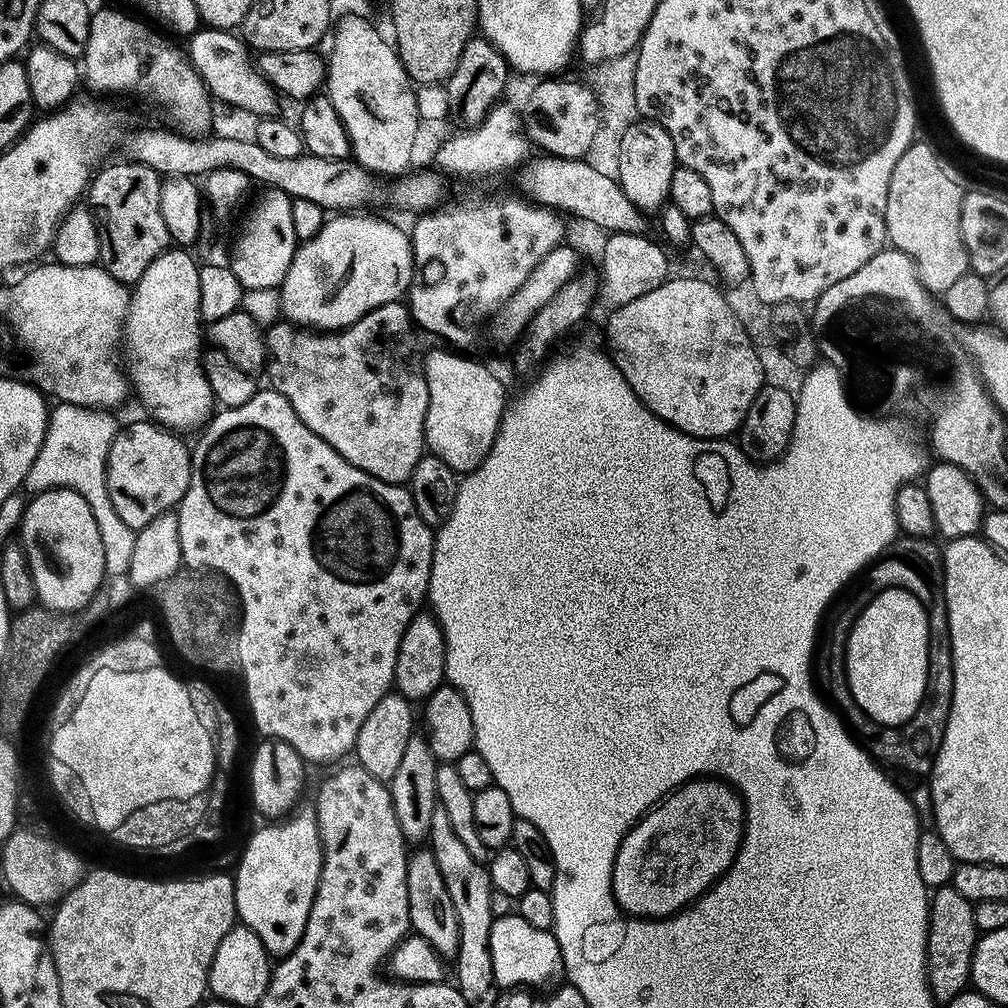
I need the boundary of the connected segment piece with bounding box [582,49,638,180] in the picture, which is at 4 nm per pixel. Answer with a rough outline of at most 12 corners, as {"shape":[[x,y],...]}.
{"shape":[[635,49],[593,65],[600,126],[582,159],[617,180],[619,142],[637,119]]}

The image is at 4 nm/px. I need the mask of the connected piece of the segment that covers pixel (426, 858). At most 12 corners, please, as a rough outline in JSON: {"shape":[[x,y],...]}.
{"shape":[[431,848],[409,851],[408,923],[445,961],[458,910]]}

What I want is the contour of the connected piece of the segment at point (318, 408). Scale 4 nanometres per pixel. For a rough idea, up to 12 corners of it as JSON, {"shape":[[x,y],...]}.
{"shape":[[404,302],[288,332],[275,391],[365,477],[426,452],[425,337]]}

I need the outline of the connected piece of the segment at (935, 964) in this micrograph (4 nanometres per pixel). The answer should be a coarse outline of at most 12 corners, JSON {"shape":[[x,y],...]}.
{"shape":[[950,886],[928,905],[928,985],[946,1006],[969,987],[972,903]]}

